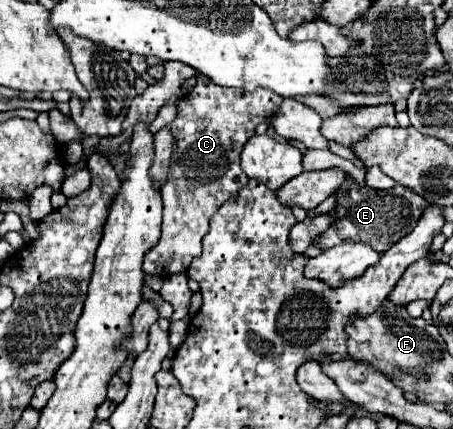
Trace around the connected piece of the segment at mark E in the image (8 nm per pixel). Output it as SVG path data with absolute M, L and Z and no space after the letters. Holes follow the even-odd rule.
M354 183L352 189L344 195L338 197L338 205L332 211L336 221L328 227L326 233L322 233L316 243L322 249L334 247L340 241L362 241L368 243L374 251L384 253L388 251L398 239L402 239L404 235L408 235L416 221L420 219L422 211L430 207L420 195L416 195L414 191L406 189L406 187L392 187L388 191L378 191L378 189L370 189L366 185L358 185ZM412 209L414 209L414 217L412 217Z

